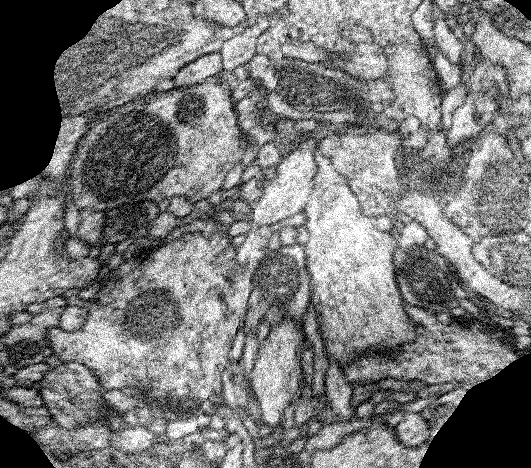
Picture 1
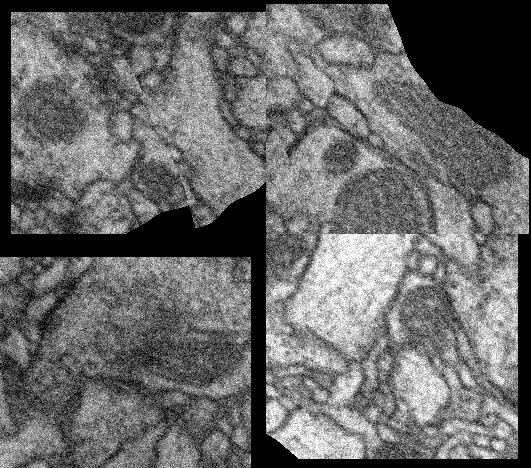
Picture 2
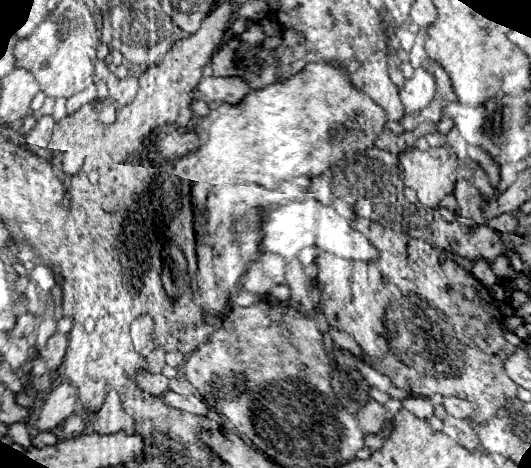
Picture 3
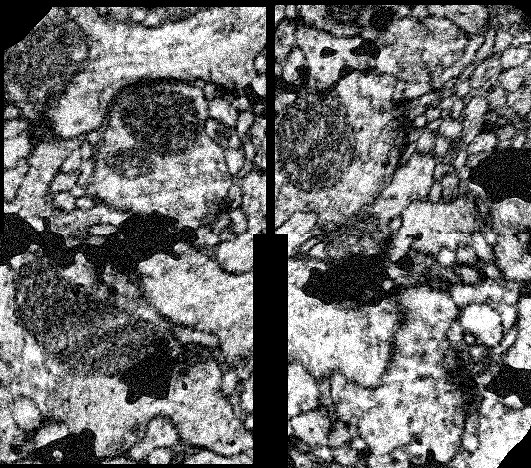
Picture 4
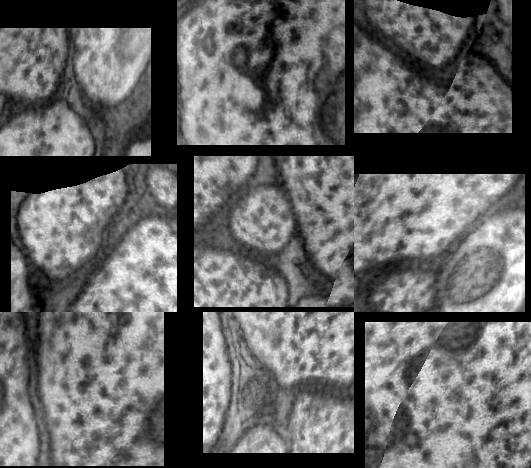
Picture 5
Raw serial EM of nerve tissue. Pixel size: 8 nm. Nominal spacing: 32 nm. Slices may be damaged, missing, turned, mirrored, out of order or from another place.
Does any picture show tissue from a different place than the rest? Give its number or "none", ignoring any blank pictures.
5

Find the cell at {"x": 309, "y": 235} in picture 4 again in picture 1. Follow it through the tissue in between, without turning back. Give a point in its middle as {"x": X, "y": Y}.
{"x": 284, "y": 197}

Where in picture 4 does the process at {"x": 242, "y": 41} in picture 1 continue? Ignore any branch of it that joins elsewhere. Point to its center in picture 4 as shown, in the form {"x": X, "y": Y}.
{"x": 63, "y": 181}

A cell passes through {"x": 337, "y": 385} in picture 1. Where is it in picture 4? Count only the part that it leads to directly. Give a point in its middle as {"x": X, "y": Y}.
{"x": 481, "y": 320}

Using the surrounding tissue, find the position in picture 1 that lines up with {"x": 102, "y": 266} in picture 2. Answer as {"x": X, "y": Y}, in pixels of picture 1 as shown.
{"x": 402, "y": 21}

